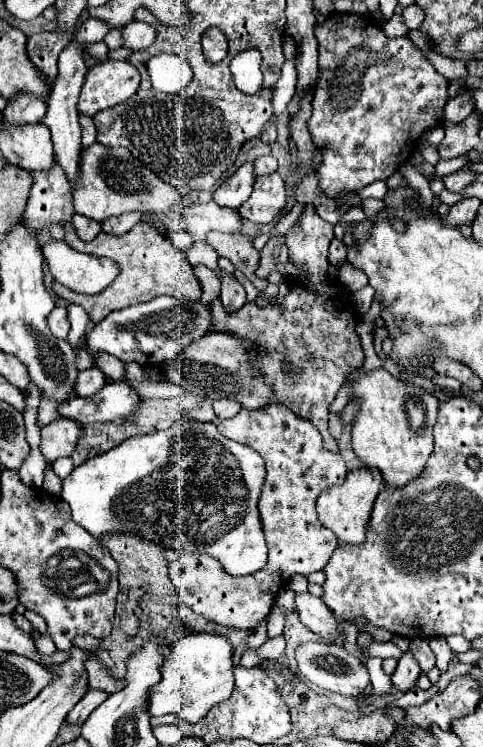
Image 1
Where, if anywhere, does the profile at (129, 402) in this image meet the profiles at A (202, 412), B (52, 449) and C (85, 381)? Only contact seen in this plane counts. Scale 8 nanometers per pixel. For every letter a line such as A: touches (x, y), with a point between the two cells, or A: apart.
A: apart
B: touches (73, 419)
C: touches (93, 395)

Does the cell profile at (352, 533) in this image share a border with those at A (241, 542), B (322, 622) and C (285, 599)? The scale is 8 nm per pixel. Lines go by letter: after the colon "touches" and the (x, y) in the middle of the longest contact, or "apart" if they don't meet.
A: apart
B: apart
C: apart

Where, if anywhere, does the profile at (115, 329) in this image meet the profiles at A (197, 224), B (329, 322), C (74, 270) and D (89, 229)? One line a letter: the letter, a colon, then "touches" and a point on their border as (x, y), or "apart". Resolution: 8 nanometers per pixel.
A: apart
B: touches (212, 317)
C: apart
D: apart

